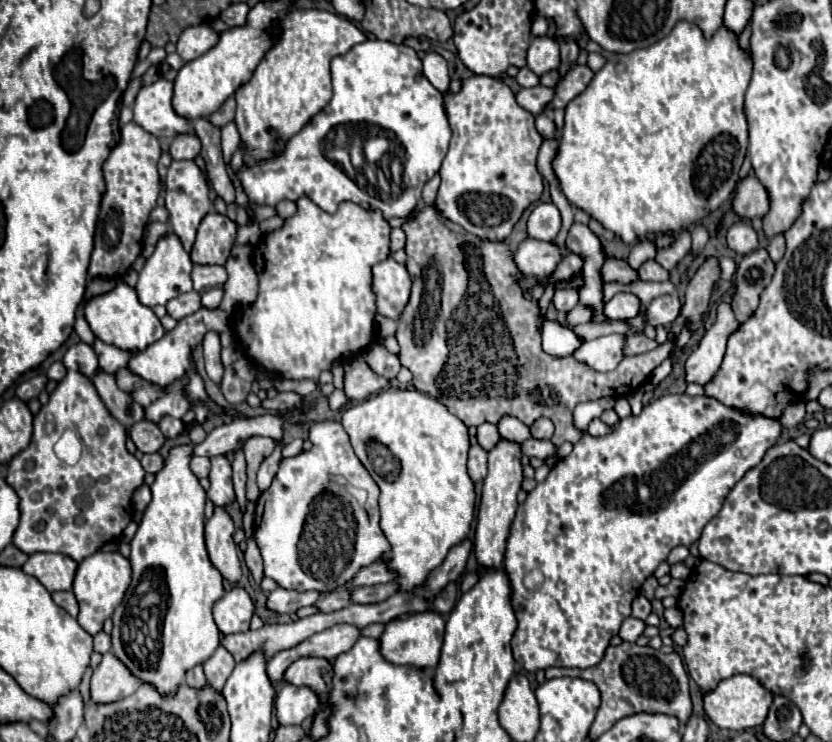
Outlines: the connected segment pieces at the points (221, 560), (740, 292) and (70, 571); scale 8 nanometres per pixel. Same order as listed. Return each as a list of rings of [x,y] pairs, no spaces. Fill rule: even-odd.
[[[214,508],[214,516],[206,522],[206,548],[212,566],[224,580],[236,584],[242,576],[238,548],[232,540],[234,524],[224,508]]]
[[[758,248],[742,258],[736,272],[736,292],[732,296],[732,310],[736,320],[742,324],[746,322],[756,306],[762,290],[770,284],[774,274],[774,262],[770,260],[764,248]]]
[[[38,552],[28,556],[28,560],[22,564],[22,570],[34,576],[48,592],[58,592],[58,590],[72,590],[76,566],[78,564],[68,556]]]

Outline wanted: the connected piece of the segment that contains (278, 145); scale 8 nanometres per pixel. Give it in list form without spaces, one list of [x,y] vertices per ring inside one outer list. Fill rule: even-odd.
[[[290,10],[278,26],[282,34],[266,52],[248,84],[236,92],[236,126],[244,144],[244,166],[280,156],[286,142],[298,134],[332,98],[330,60],[366,40],[348,18],[324,10]]]

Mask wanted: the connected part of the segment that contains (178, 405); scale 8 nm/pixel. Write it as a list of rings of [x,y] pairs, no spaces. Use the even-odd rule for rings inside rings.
[[[170,392],[170,396],[162,396],[162,400],[156,400],[154,404],[144,408],[146,420],[154,424],[158,424],[164,416],[182,418],[188,410],[190,410],[190,402],[186,400],[186,396],[182,396],[182,392]]]

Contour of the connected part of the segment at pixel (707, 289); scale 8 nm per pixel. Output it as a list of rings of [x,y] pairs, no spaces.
[[[706,258],[706,262],[698,268],[698,272],[688,282],[682,314],[672,324],[674,334],[678,334],[686,322],[690,322],[692,330],[702,324],[702,316],[708,310],[712,286],[714,286],[714,282],[718,278],[720,278],[720,262],[718,262],[718,258]]]

